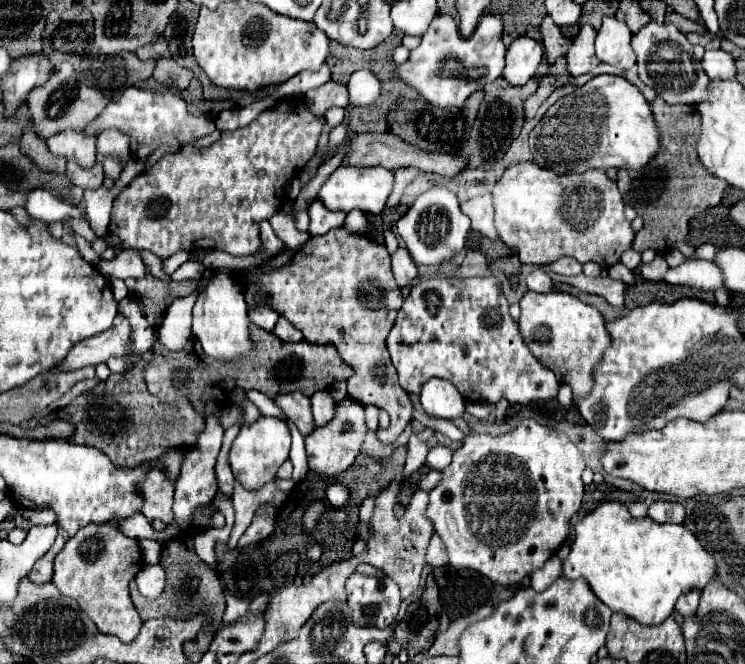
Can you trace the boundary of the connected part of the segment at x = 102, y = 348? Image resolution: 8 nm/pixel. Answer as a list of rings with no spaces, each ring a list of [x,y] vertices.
[[[118,313],[108,331],[102,331],[92,339],[84,339],[76,343],[76,347],[68,351],[68,359],[64,359],[64,363],[60,363],[60,367],[54,367],[54,369],[74,371],[86,365],[98,365],[108,361],[110,357],[128,353],[128,349],[130,349],[130,325],[128,325],[128,319]]]

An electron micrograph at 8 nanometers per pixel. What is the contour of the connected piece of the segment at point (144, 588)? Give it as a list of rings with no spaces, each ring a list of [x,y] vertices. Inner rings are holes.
[[[144,565],[140,569],[140,573],[136,575],[136,587],[140,591],[140,595],[148,597],[148,599],[156,599],[162,591],[164,591],[164,567],[158,565]]]

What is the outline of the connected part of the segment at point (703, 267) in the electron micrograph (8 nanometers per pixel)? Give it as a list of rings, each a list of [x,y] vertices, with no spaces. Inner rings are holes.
[[[684,261],[678,267],[670,267],[666,275],[662,277],[664,283],[668,285],[688,285],[696,289],[720,289],[724,287],[722,283],[722,273],[712,261]]]

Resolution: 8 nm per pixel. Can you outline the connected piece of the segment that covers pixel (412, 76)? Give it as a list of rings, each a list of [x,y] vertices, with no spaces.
[[[436,15],[430,29],[424,33],[422,37],[422,43],[412,49],[410,53],[410,59],[406,63],[402,63],[398,67],[398,73],[400,73],[400,79],[404,83],[408,83],[410,87],[414,87],[426,101],[430,101],[432,105],[440,105],[440,107],[462,107],[466,97],[470,97],[474,91],[478,91],[476,83],[480,79],[498,79],[502,75],[502,69],[504,69],[504,53],[506,53],[506,47],[502,43],[502,29],[504,29],[504,23],[500,17],[496,15],[484,15],[476,27],[476,31],[472,33],[472,37],[464,39],[458,31],[458,23],[448,17],[448,15]]]

